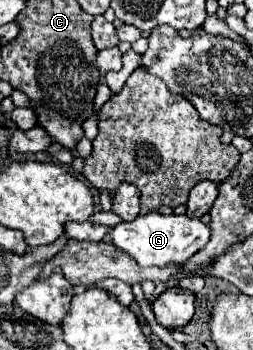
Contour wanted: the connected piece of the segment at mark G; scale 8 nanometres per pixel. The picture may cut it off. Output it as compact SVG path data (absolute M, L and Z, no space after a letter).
M148 212L138 214L132 222L116 224L114 228L110 228L108 238L112 238L112 244L124 250L140 266L164 266L170 262L182 264L206 246L206 242L210 240L210 226L204 224L200 218L188 218L186 214L166 216L160 212Z

